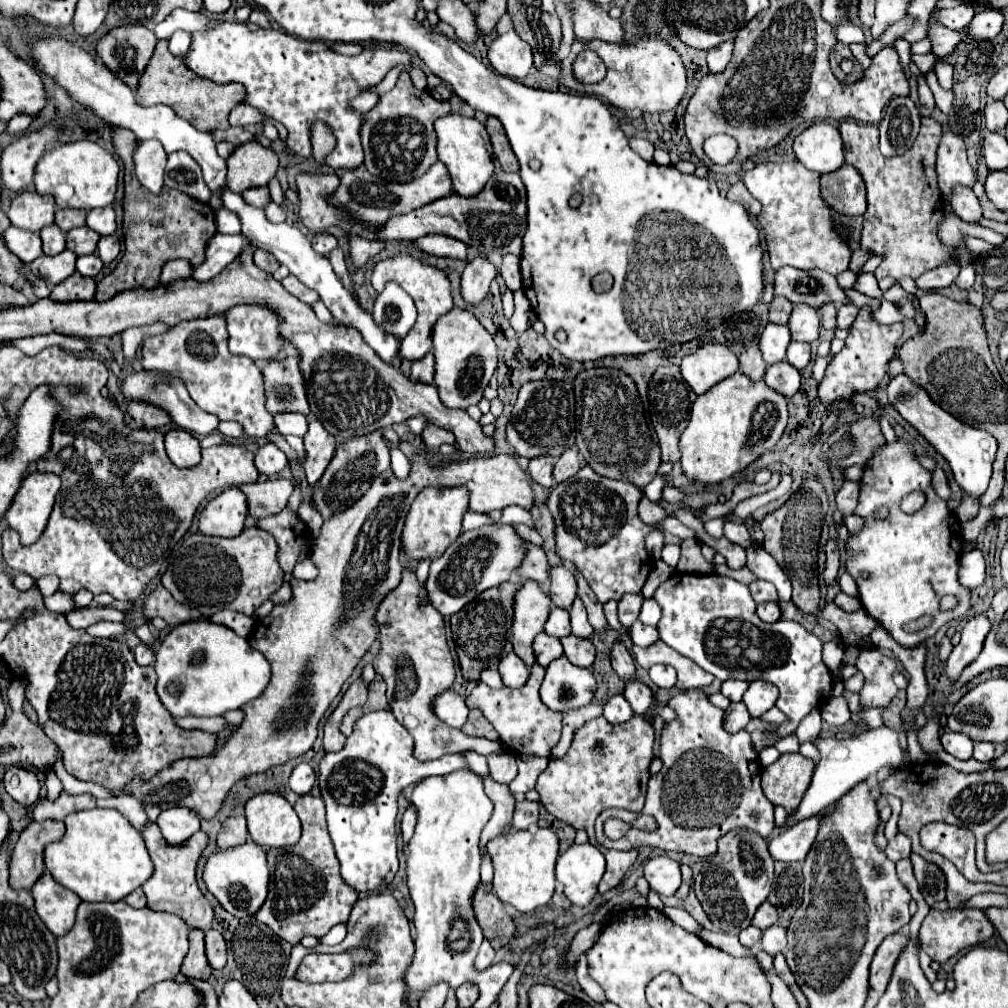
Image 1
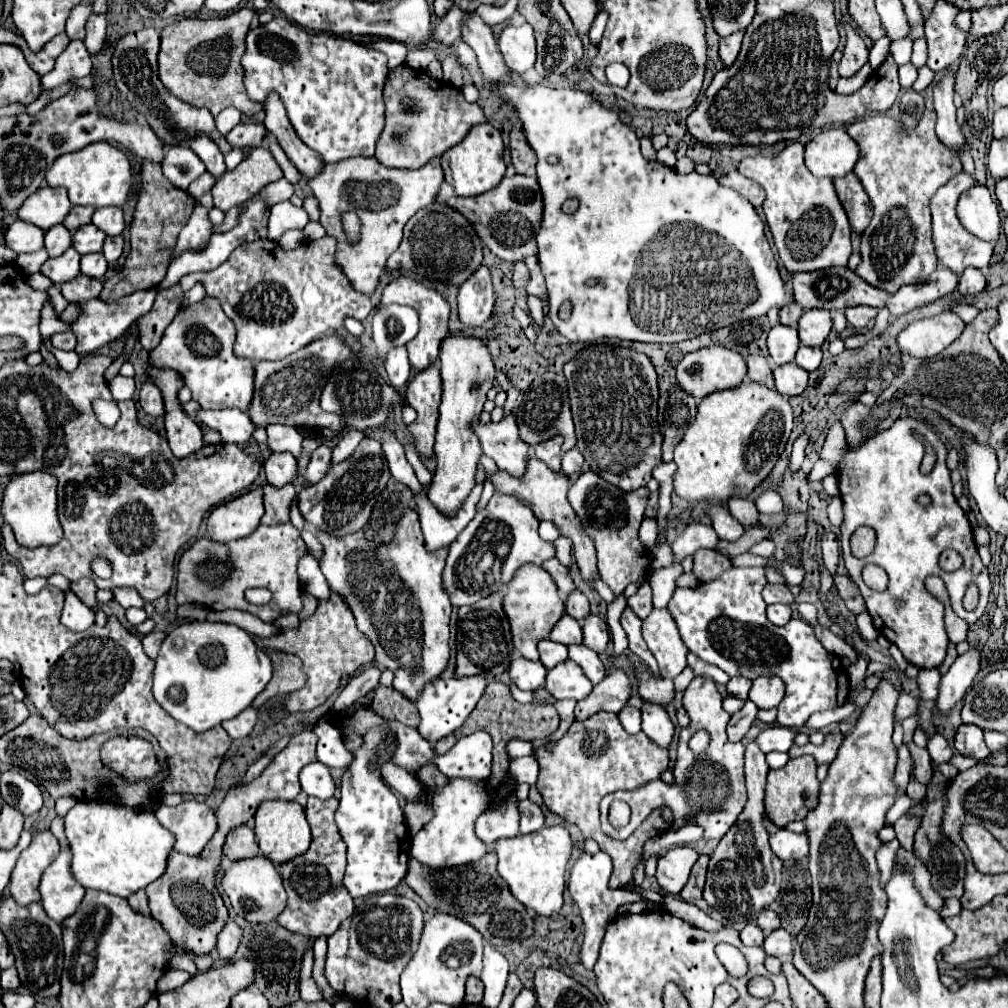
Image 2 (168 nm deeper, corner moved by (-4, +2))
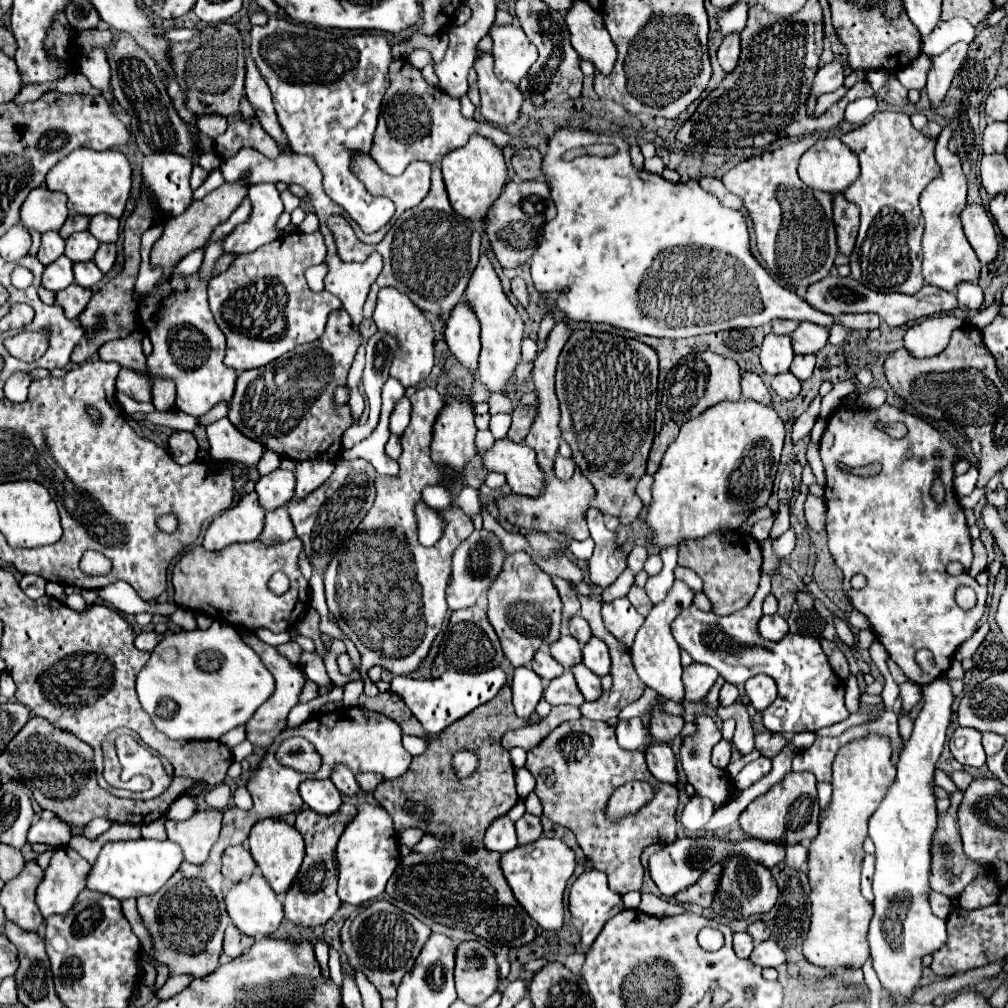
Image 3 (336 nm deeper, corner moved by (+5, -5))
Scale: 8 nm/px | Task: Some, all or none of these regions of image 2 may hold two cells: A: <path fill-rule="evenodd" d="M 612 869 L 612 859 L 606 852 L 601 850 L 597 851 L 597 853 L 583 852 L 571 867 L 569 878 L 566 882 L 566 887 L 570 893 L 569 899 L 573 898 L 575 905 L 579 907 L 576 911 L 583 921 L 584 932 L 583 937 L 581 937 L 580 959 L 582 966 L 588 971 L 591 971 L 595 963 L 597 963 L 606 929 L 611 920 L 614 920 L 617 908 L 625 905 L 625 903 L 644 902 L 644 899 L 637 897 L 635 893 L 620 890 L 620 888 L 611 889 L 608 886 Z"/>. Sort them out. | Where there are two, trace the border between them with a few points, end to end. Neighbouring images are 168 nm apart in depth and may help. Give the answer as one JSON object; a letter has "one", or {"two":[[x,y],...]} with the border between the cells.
{"A":"one"}

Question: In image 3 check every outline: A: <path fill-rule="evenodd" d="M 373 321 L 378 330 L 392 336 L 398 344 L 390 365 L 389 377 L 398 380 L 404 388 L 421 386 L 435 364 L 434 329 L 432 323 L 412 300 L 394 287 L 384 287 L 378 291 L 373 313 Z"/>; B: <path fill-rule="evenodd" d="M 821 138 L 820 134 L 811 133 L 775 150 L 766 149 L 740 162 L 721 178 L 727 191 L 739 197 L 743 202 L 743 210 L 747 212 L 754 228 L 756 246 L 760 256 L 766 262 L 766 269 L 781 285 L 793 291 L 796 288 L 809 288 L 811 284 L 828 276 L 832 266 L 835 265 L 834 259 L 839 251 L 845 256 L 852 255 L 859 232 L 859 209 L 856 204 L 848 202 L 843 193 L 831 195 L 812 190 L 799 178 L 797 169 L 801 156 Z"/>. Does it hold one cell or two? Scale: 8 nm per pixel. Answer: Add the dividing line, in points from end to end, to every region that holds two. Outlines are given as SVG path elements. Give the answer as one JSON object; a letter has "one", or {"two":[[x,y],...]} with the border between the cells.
{"A":"one","B":{"two":[[833,195],[832,221],[836,244],[839,250]]}}

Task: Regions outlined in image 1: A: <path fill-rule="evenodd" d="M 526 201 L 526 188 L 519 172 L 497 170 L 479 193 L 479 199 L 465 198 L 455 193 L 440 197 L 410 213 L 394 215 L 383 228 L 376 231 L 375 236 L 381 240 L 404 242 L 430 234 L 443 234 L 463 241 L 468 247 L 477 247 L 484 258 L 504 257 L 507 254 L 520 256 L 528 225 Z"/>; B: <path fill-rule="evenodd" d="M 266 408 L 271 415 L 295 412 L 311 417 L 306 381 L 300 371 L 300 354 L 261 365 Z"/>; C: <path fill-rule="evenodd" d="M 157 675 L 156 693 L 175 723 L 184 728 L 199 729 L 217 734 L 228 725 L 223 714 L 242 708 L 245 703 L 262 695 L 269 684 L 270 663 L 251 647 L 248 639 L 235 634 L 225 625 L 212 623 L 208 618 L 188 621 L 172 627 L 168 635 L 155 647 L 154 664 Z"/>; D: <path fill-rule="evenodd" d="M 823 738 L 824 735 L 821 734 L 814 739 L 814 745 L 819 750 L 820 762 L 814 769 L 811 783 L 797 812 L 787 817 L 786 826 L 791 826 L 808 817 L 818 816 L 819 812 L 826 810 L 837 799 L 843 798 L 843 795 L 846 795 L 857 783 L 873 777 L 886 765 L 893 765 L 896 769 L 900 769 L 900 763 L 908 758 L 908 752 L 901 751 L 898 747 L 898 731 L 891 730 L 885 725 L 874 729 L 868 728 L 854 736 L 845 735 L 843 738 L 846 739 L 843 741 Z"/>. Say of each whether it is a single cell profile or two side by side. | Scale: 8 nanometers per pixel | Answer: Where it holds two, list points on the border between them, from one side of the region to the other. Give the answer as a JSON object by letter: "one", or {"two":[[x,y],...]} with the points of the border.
{"A":"one","B":"one","C":{"two":[[221,716],[190,715],[174,718]]},"D":"one"}

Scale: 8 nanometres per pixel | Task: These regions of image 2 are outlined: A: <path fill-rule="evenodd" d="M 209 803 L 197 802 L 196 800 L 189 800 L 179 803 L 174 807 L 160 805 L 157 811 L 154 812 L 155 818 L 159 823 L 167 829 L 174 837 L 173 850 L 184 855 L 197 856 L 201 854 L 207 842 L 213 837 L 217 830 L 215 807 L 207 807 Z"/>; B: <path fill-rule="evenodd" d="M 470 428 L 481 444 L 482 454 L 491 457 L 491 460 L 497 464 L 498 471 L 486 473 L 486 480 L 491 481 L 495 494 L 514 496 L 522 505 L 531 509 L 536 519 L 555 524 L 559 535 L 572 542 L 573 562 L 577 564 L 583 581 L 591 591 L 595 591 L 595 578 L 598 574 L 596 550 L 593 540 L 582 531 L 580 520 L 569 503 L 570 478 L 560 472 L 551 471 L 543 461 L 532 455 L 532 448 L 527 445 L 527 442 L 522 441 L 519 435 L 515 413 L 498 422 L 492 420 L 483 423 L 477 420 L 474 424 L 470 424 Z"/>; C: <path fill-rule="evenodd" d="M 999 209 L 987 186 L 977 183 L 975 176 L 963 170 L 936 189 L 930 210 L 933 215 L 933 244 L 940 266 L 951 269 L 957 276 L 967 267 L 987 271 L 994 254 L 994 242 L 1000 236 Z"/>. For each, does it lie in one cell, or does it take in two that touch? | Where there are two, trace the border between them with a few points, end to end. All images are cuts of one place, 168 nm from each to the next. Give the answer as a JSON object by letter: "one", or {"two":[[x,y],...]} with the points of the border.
{"A":"one","B":{"two":[[531,453],[525,460],[522,475],[515,476],[504,470],[498,470]]},"C":{"two":[[976,182],[958,197],[955,208],[956,216],[975,235],[993,242]]}}

